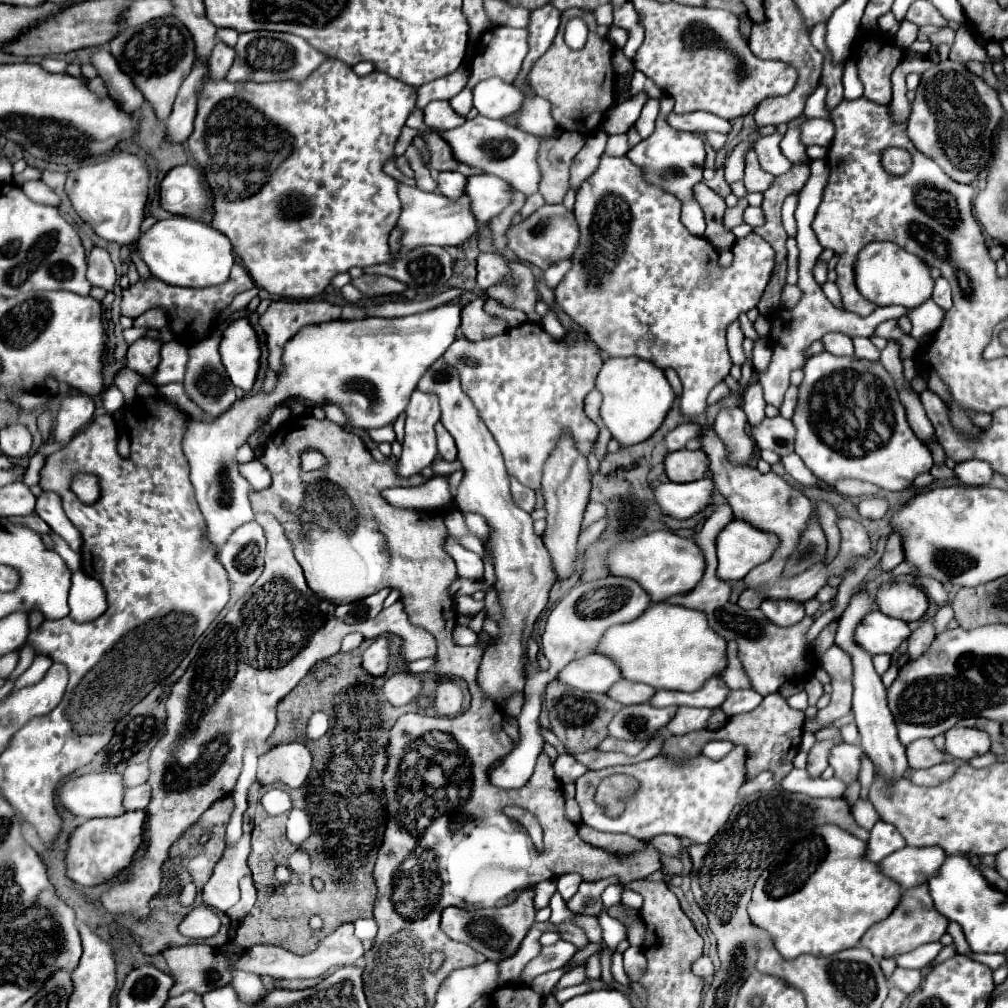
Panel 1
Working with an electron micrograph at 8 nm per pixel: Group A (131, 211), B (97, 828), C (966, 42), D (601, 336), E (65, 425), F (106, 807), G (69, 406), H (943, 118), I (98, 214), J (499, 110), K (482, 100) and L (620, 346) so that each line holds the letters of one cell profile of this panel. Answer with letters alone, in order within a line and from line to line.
A I
B
C
D L
E G
F
H
J K

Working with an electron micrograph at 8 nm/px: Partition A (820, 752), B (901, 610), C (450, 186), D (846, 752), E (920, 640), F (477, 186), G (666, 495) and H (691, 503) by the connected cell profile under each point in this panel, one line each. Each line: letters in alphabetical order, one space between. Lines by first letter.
A
B
C
D
E
F
G H

